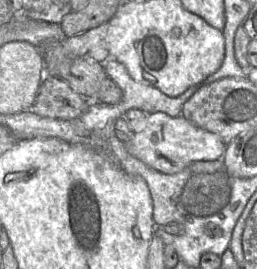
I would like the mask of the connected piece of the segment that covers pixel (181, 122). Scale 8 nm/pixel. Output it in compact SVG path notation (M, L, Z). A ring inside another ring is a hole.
M164 112L147 115L146 127L124 143L132 156L149 167L161 173L176 174L194 162L214 161L224 155L227 145L219 135L192 124L183 115L171 117Z

